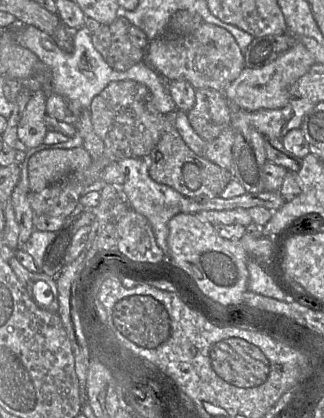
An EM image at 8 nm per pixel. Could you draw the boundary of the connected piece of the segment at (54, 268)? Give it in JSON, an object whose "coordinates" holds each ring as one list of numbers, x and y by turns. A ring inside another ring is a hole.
{"coordinates":[[83,211,80,214,70,215,65,219,63,226,55,232,55,240,46,249,41,272,56,280,56,277,65,266,65,257,73,237,80,228,90,226,94,217,93,212]]}

